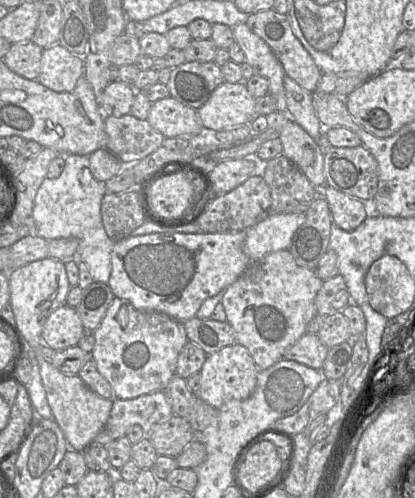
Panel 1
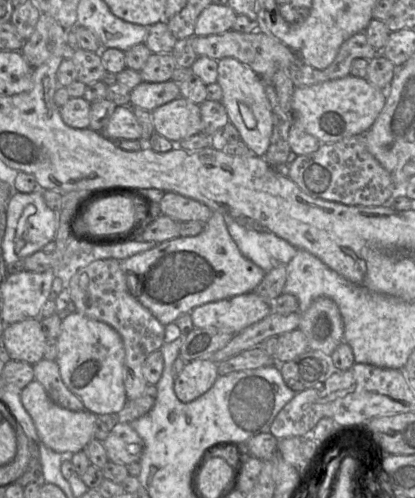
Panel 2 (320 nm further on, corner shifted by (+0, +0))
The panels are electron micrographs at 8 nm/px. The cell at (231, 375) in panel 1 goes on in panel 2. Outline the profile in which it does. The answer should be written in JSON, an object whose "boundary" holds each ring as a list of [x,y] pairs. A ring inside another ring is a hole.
{"boundary":[[[209,358],[187,362],[174,379],[177,398],[188,403],[206,393],[219,377],[217,364]]]}

